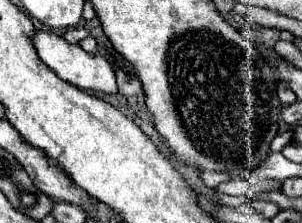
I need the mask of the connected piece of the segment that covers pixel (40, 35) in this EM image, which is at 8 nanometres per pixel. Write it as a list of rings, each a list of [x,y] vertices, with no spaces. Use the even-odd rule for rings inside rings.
[[[34,30],[32,36],[32,44],[36,48],[38,58],[50,68],[54,70],[62,80],[82,88],[82,90],[96,90],[96,92],[104,92],[104,94],[116,94],[116,78],[114,78],[114,68],[112,64],[100,56],[100,54],[88,54],[84,52],[80,46],[68,44],[62,36],[50,32],[50,30]]]

